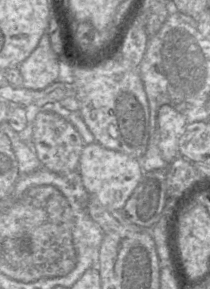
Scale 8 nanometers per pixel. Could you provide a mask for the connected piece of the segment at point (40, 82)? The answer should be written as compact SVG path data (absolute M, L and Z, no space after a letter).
M45 32L35 50L18 66L23 77L23 86L42 90L58 81L59 56L50 44L50 34Z

